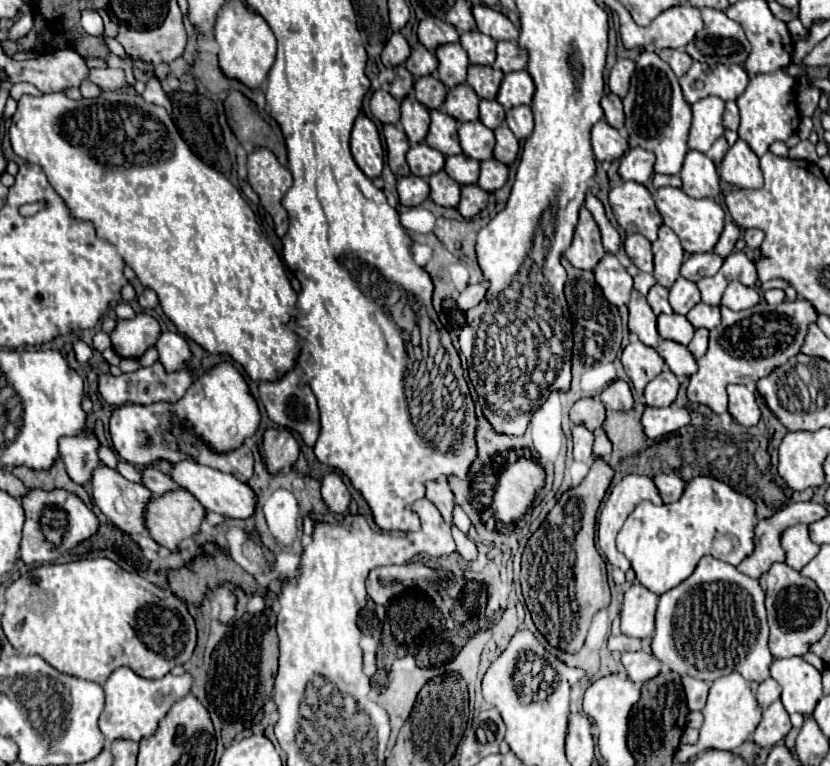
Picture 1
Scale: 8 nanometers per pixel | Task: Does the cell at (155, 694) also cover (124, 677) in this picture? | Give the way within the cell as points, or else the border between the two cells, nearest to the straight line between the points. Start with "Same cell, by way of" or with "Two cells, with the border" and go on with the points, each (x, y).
Same cell, by way of (146, 689)

